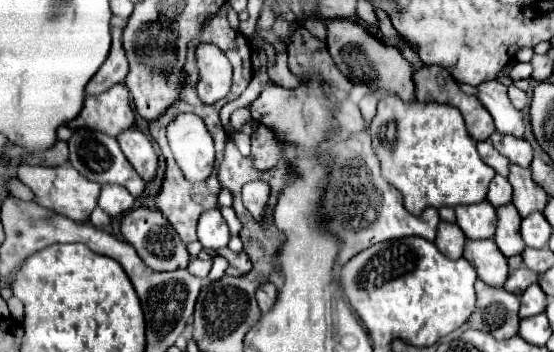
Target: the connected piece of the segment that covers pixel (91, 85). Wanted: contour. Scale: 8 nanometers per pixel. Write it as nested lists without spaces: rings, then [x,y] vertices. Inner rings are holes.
[[[114,27],[112,29],[112,47],[110,47],[108,59],[98,69],[98,73],[88,81],[86,93],[98,95],[102,91],[108,91],[114,85],[124,83],[126,75],[128,75],[128,61],[126,61],[126,53],[122,47],[122,27]]]

